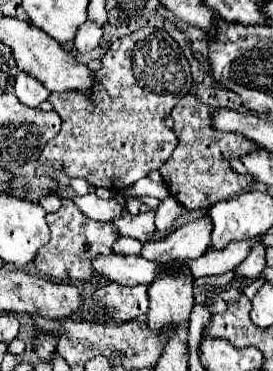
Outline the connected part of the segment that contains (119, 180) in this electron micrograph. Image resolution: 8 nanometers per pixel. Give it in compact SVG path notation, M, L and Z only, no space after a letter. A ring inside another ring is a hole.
M142 27L132 35L120 37L104 53L102 67L94 73L94 85L90 91L52 93L48 97L48 103L62 119L62 129L46 143L42 151L46 163L38 165L36 173L56 179L60 187L68 187L74 177L86 179L92 187L106 187L110 191L120 191L134 185L152 169L158 169L172 155L178 139L173 130L164 127L162 117L172 111L178 99L190 91L190 87L190 63L182 55L178 43L166 31L156 27ZM54 163L62 163L62 169L54 169Z

